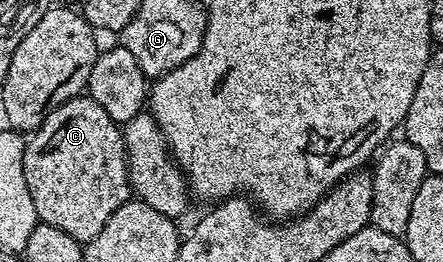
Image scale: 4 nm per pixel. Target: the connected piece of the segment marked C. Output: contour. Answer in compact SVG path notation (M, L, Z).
M89 95L61 103L40 123L25 144L23 166L36 218L80 243L92 241L109 215L133 197L123 130Z

